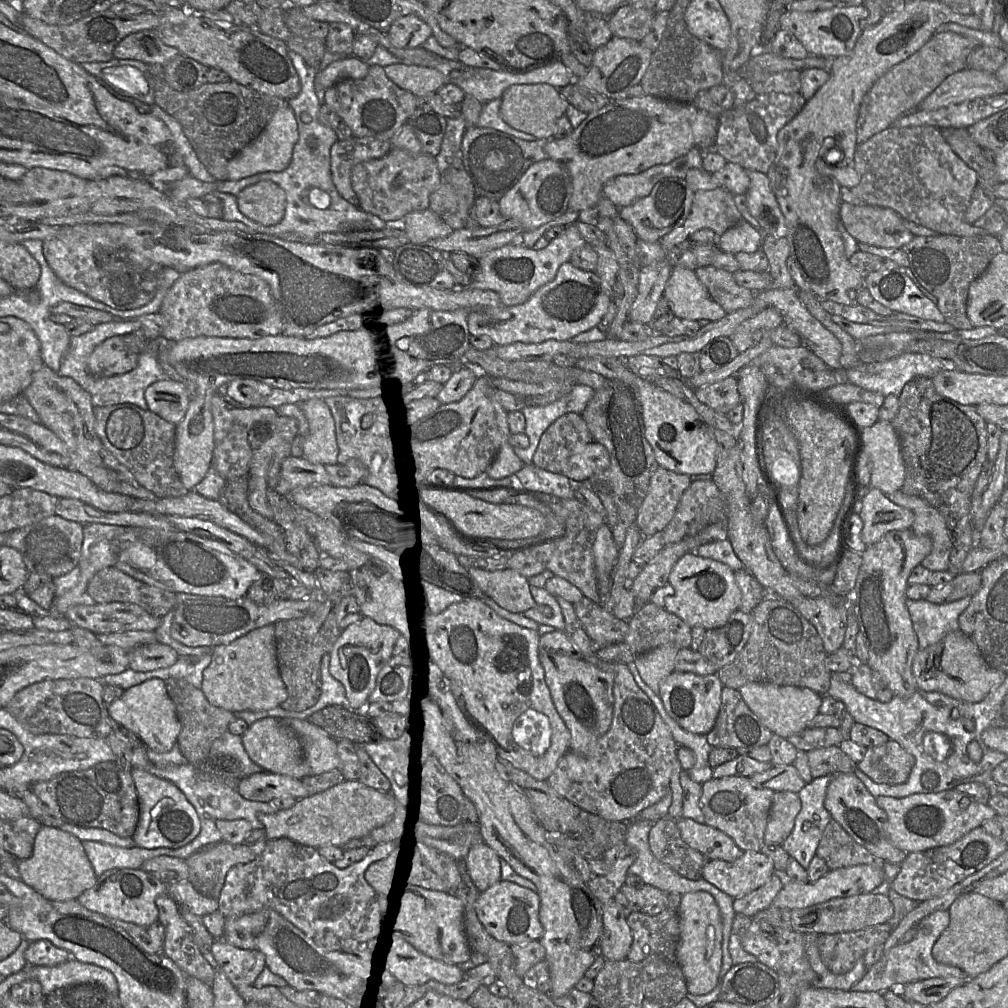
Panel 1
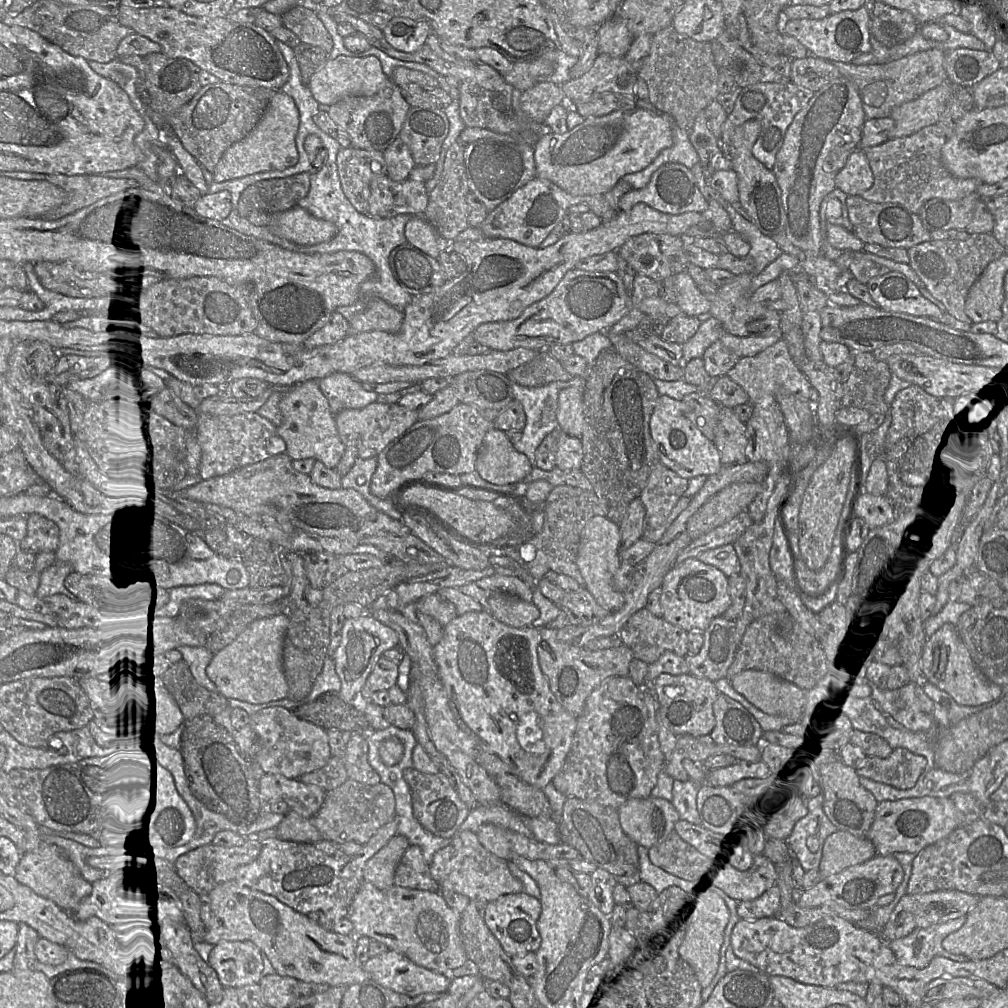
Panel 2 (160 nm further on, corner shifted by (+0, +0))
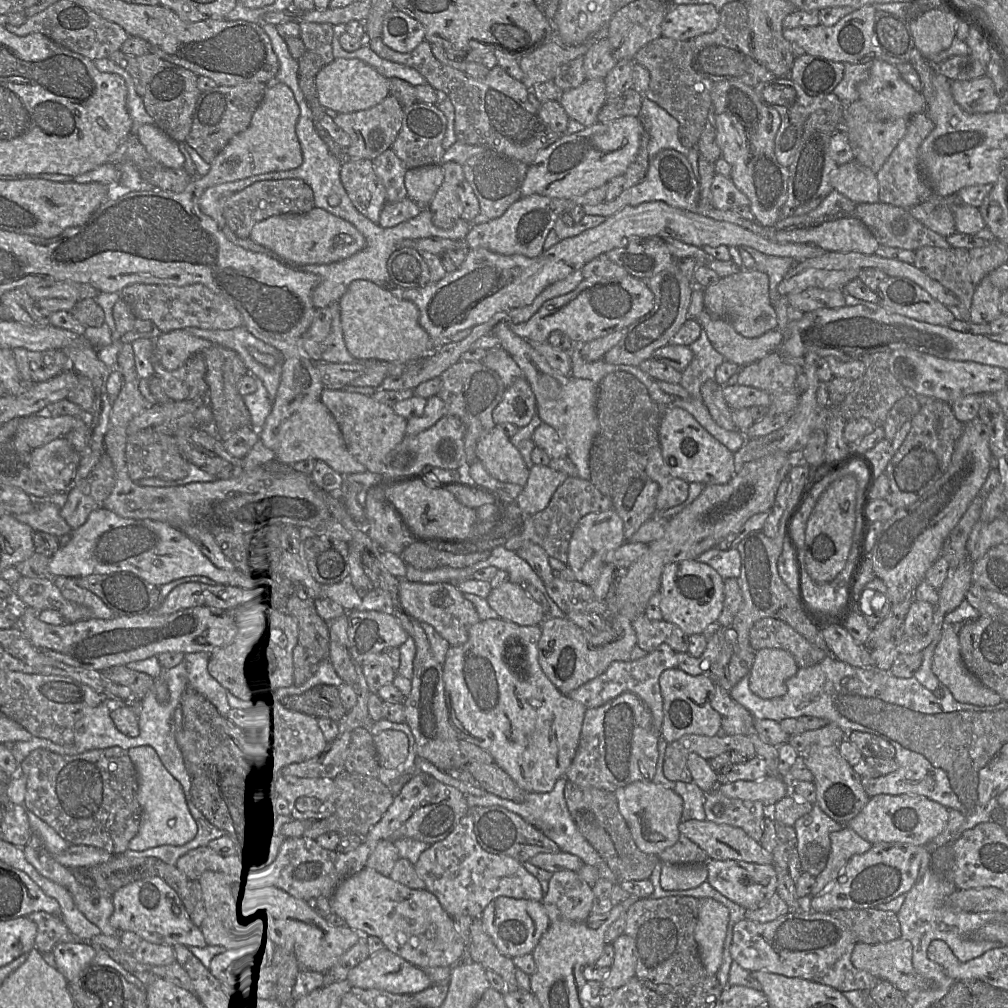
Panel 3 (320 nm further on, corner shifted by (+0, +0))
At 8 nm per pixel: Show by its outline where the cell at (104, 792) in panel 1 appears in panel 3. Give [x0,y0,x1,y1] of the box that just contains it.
[19,747,142,856]

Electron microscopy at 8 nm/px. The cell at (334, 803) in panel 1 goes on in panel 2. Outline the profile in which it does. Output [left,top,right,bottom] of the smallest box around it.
[276,810,322,844]

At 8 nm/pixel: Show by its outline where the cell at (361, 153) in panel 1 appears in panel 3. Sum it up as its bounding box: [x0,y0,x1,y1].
[341,158,387,223]

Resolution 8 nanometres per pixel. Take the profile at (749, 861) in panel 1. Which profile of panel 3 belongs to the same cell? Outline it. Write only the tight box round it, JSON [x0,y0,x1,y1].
[705,859,777,910]

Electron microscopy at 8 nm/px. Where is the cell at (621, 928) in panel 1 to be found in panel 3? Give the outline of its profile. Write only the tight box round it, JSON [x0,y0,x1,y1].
[601,934,635,990]

